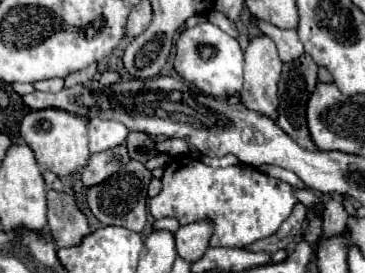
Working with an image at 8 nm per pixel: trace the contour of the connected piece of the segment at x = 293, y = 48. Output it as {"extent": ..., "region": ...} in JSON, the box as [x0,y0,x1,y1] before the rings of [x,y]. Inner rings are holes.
{"extent":[251,17,303,63],"region":[[[251,17],[251,23],[255,27],[259,27],[261,33],[265,33],[267,37],[271,37],[275,41],[277,51],[279,51],[279,57],[285,63],[291,63],[291,61],[295,61],[295,59],[299,59],[303,55],[303,45],[301,45],[299,35],[297,35],[295,29],[285,31],[285,29],[279,29],[279,27],[271,25],[271,23],[265,23],[265,21],[257,19],[257,17]]]}

